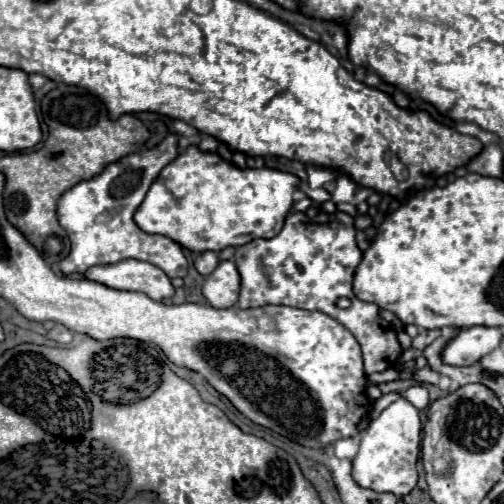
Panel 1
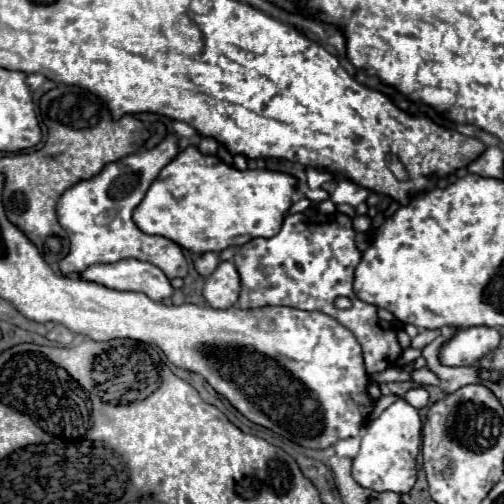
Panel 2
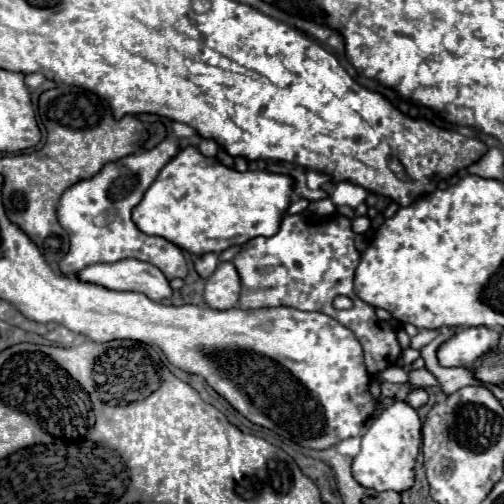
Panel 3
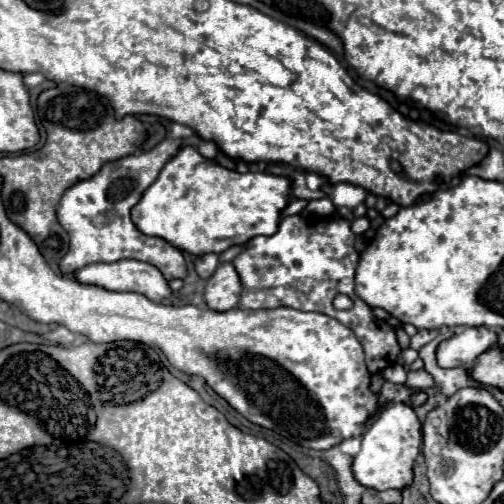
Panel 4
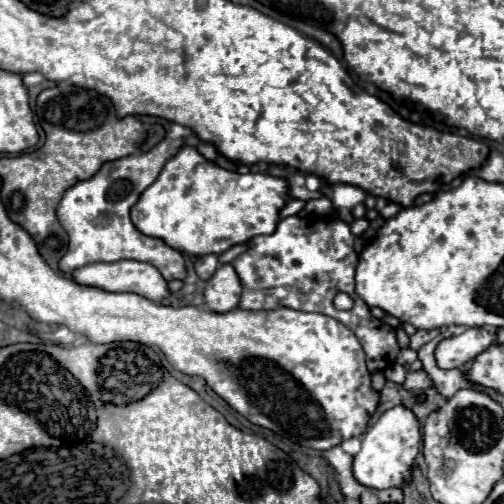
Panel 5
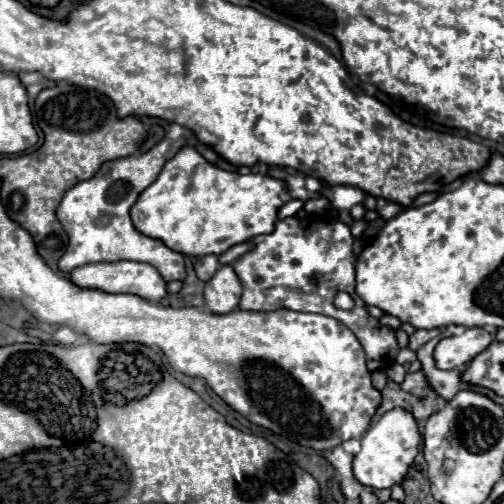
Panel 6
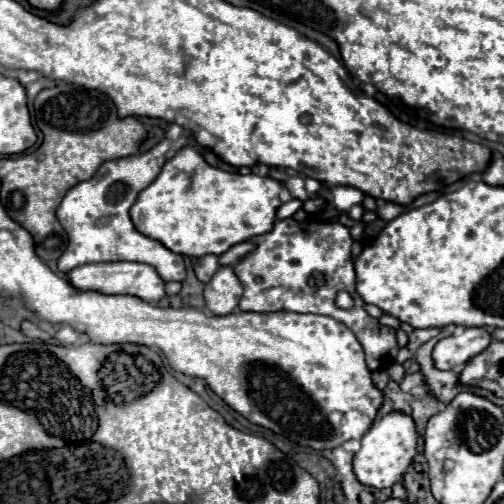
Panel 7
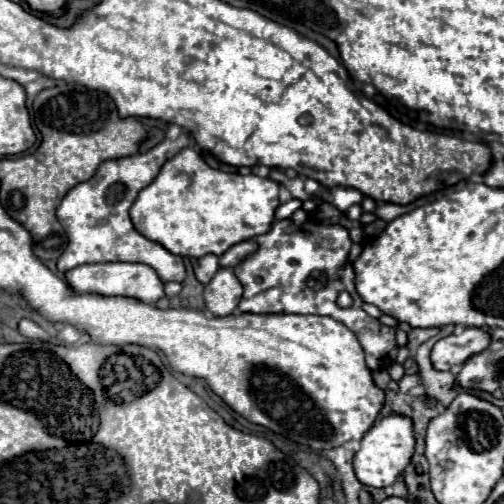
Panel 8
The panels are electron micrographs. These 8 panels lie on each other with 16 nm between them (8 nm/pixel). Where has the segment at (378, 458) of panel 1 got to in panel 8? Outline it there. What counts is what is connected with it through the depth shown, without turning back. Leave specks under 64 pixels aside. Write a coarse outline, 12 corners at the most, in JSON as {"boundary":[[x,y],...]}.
{"boundary":[[380,418],[354,454],[364,486],[392,486],[416,448],[414,422]]}

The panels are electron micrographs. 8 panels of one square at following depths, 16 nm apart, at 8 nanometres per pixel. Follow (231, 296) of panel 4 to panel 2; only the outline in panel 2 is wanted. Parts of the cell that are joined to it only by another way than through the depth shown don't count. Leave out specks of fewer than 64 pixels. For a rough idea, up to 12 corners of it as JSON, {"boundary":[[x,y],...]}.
{"boundary":[[232,260],[220,262],[204,282],[212,308],[232,308],[240,274]]}

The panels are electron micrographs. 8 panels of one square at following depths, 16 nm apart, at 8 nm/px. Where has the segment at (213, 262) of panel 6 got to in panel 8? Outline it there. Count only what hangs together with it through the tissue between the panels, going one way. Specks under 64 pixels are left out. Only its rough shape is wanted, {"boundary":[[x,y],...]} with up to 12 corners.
{"boundary":[[214,254],[202,256],[196,266],[196,278],[202,284],[218,270],[218,258]]}

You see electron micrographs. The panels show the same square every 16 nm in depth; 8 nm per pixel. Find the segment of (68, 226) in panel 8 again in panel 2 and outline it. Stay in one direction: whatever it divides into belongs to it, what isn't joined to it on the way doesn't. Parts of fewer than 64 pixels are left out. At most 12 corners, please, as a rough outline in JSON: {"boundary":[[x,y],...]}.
{"boundary":[[178,138],[128,154],[58,200],[62,274],[136,258],[170,280],[182,248],[132,220]]}

